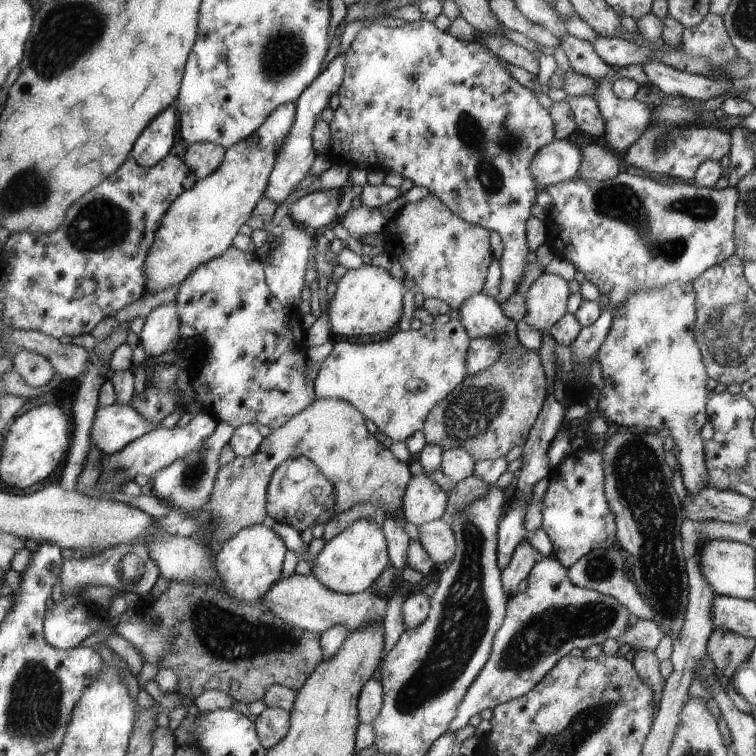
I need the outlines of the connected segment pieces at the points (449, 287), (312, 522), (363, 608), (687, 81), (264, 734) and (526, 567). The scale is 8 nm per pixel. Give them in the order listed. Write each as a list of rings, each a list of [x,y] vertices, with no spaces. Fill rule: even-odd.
[[[430,194],[425,197],[424,200],[415,201],[413,203],[406,203],[400,210],[397,216],[393,219],[393,224],[391,227],[390,235],[390,254],[398,259],[398,262],[402,265],[402,268],[405,272],[405,281],[404,285],[407,285],[409,290],[412,290],[414,294],[422,294],[426,299],[440,299],[441,301],[446,302],[450,305],[450,308],[453,310],[453,314],[458,312],[459,308],[462,306],[462,303],[472,295],[480,293],[483,290],[483,286],[487,277],[487,270],[490,264],[492,264],[492,250],[490,250],[490,231],[481,227],[480,225],[473,225],[469,221],[465,221],[463,218],[456,216],[456,213],[453,213],[451,209],[447,207],[437,196]]]
[[[306,457],[290,458],[284,460],[276,467],[271,476],[269,487],[267,488],[267,516],[272,517],[279,523],[287,524],[301,532],[306,528],[313,528],[316,524],[326,524],[335,514],[336,493],[335,485],[323,475],[323,471],[315,461]]]
[[[296,573],[288,578],[282,576],[263,596],[262,602],[289,625],[313,633],[323,633],[336,625],[346,627],[350,633],[368,625],[380,625],[387,615],[388,608],[388,601],[374,594],[372,588],[361,593],[345,595],[324,586],[315,576]]]
[[[650,61],[642,63],[641,66],[650,86],[658,86],[667,96],[705,101],[726,94],[732,86],[730,80],[712,80],[702,75],[676,70],[663,62]]]
[[[266,707],[255,719],[255,728],[265,749],[278,744],[291,726],[291,713],[280,707]]]
[[[520,543],[516,547],[510,566],[502,569],[503,588],[508,594],[508,600],[518,594],[518,584],[527,578],[534,565],[544,557],[530,543]]]

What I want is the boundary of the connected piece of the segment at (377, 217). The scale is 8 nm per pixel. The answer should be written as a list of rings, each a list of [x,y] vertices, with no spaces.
[[[361,205],[358,208],[351,208],[344,216],[341,217],[341,221],[337,221],[342,224],[349,234],[359,240],[364,237],[370,236],[370,234],[378,234],[386,220],[378,209],[371,209],[367,206]]]

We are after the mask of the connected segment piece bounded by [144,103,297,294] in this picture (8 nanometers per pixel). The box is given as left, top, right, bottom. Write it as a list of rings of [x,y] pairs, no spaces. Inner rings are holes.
[[[284,103],[278,107],[254,134],[248,136],[247,139],[239,140],[234,147],[226,149],[223,163],[211,175],[202,180],[198,179],[194,187],[184,191],[171,204],[163,216],[158,231],[155,232],[155,242],[144,264],[147,278],[146,290],[156,294],[165,288],[178,286],[196,268],[204,266],[212,259],[217,259],[231,247],[228,244],[232,244],[232,238],[238,234],[238,228],[246,224],[259,200],[264,197],[271,172],[275,168],[278,152],[295,124],[296,114],[297,108],[294,103]]]

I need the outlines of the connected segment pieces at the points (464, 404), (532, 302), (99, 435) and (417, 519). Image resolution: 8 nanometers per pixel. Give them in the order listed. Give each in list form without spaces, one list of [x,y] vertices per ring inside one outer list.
[[[519,345],[507,353],[502,352],[486,370],[467,375],[446,399],[436,404],[421,431],[428,443],[443,449],[466,449],[475,462],[505,457],[512,448],[527,442],[546,402],[546,386],[538,350]]]
[[[542,273],[524,294],[526,299],[526,314],[522,321],[540,332],[548,332],[566,314],[566,300],[570,296],[568,282],[559,275]]]
[[[131,404],[99,406],[91,428],[91,442],[104,455],[114,454],[156,426],[161,425],[152,425],[143,414],[132,408]]]
[[[428,477],[413,478],[403,496],[401,512],[408,523],[420,526],[440,519],[447,510],[449,494]]]

